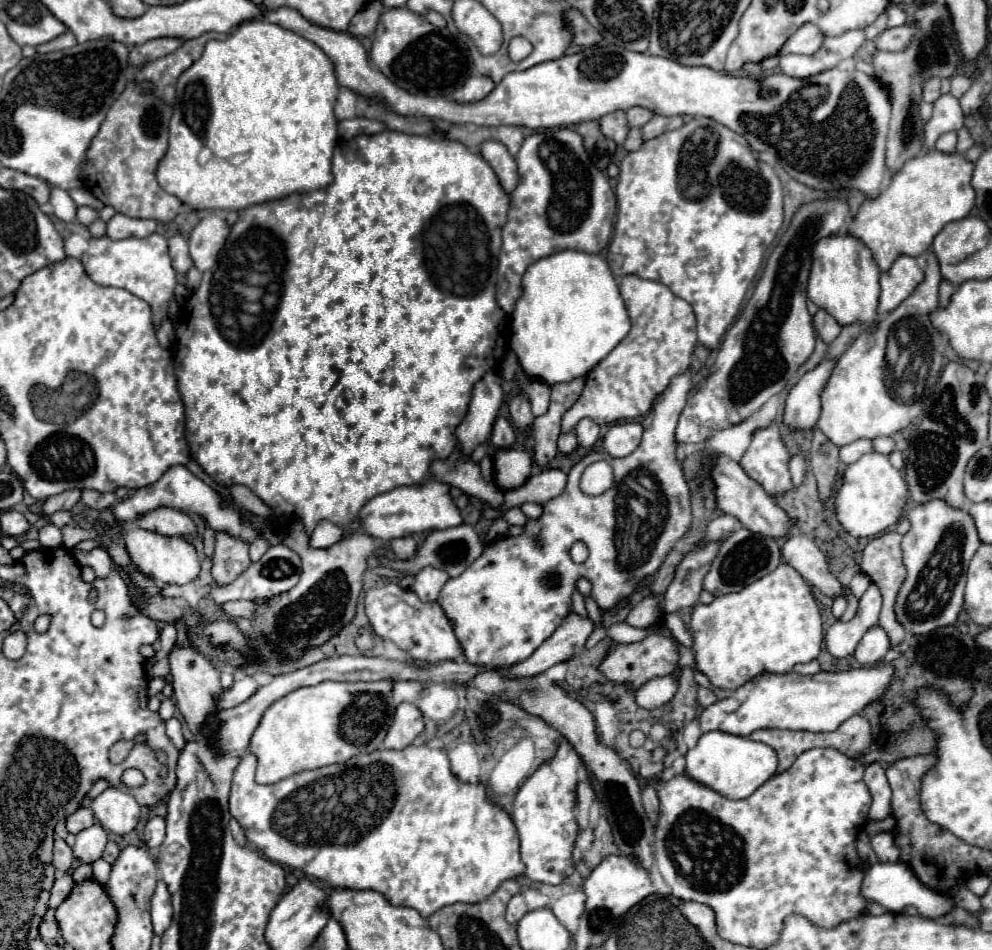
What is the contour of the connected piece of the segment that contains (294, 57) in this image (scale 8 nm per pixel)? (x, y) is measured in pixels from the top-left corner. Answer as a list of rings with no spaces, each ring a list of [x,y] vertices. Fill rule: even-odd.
[[[267,20],[241,22],[225,40],[207,42],[203,56],[179,76],[177,102],[173,106],[173,118],[169,124],[169,150],[157,168],[159,186],[195,210],[227,210],[227,208],[241,210],[253,204],[261,204],[265,200],[277,200],[293,192],[311,192],[311,190],[327,188],[333,182],[331,156],[337,142],[337,120],[333,114],[333,106],[337,102],[337,94],[339,94],[339,86],[335,76],[335,64],[317,44],[295,34],[293,30],[281,28],[279,24],[273,24]],[[205,148],[211,152],[211,158],[207,158],[207,162],[205,162]]]

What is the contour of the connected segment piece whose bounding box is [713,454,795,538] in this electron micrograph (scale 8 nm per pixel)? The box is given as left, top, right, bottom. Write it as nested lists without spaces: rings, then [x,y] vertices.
[[[717,456],[715,460],[715,470],[713,470],[713,482],[717,484],[715,488],[715,496],[717,496],[717,506],[725,512],[735,516],[745,528],[749,528],[751,532],[757,532],[761,536],[771,536],[771,538],[783,538],[789,536],[795,520],[761,488],[761,484],[757,484],[753,478],[749,478],[745,474],[745,470],[741,468],[739,462],[731,460],[729,456]]]

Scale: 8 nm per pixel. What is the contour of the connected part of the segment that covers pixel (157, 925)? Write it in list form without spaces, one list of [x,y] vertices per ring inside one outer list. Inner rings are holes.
[[[157,882],[157,890],[151,898],[151,918],[153,918],[153,930],[155,934],[163,934],[171,922],[173,922],[173,906],[171,906],[171,894],[165,886],[165,882]]]

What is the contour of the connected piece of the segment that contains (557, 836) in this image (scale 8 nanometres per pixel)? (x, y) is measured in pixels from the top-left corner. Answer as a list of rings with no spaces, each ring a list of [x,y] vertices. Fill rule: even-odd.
[[[561,742],[555,756],[543,762],[515,794],[511,816],[521,840],[521,860],[525,864],[525,876],[533,882],[561,884],[575,870],[571,852],[579,834],[579,824],[575,820],[579,764],[581,758],[573,750],[573,746],[569,742]]]

